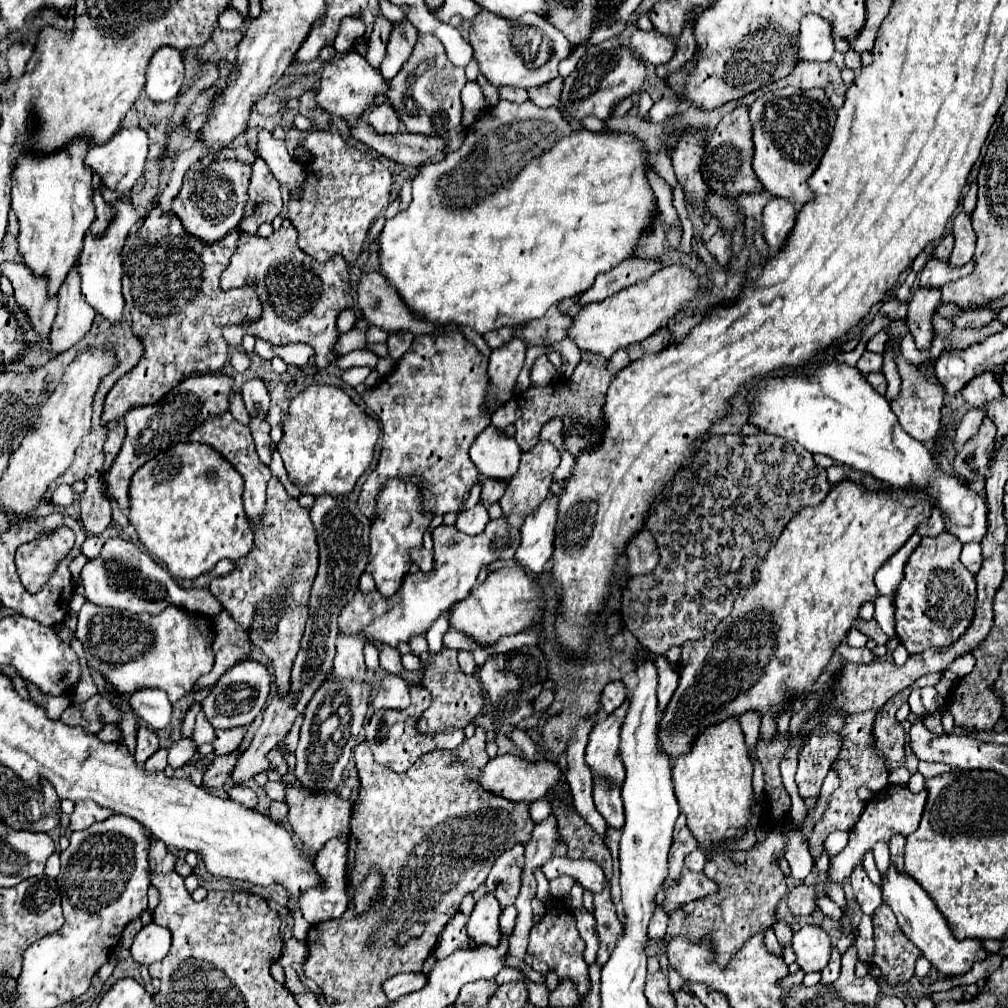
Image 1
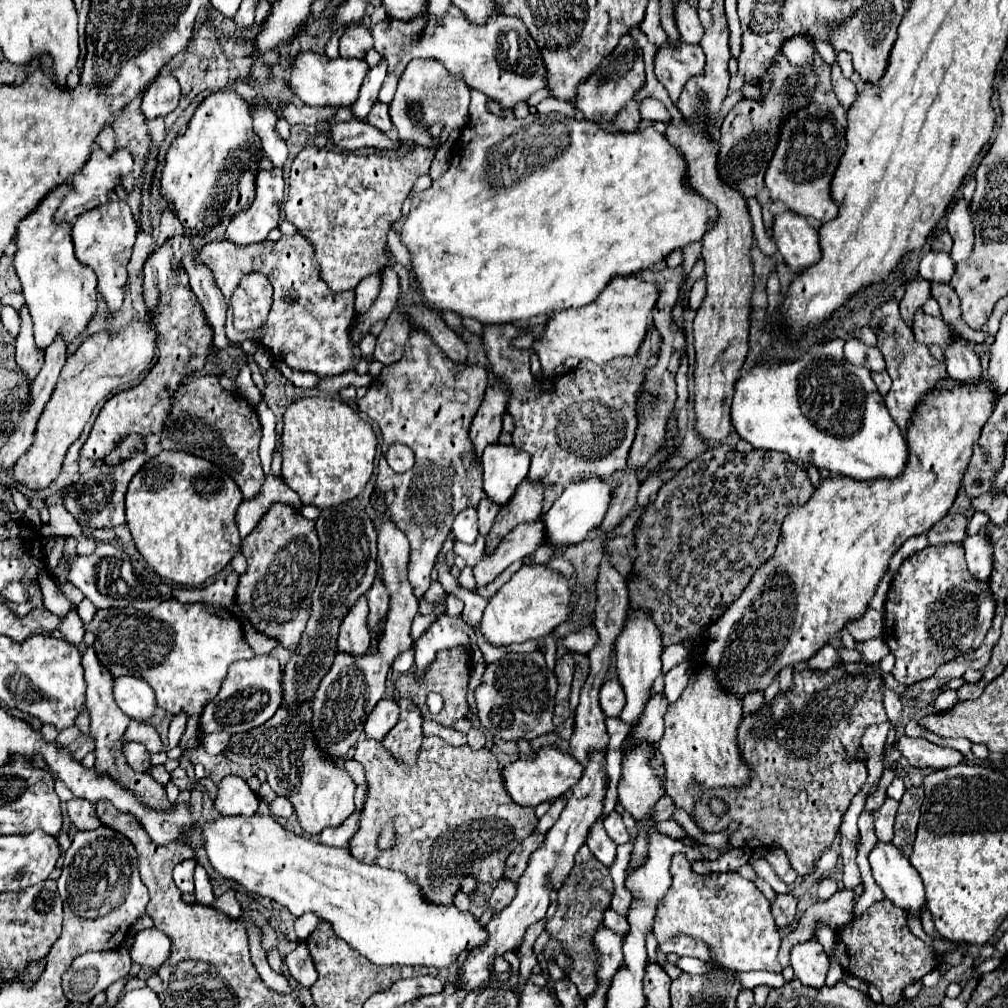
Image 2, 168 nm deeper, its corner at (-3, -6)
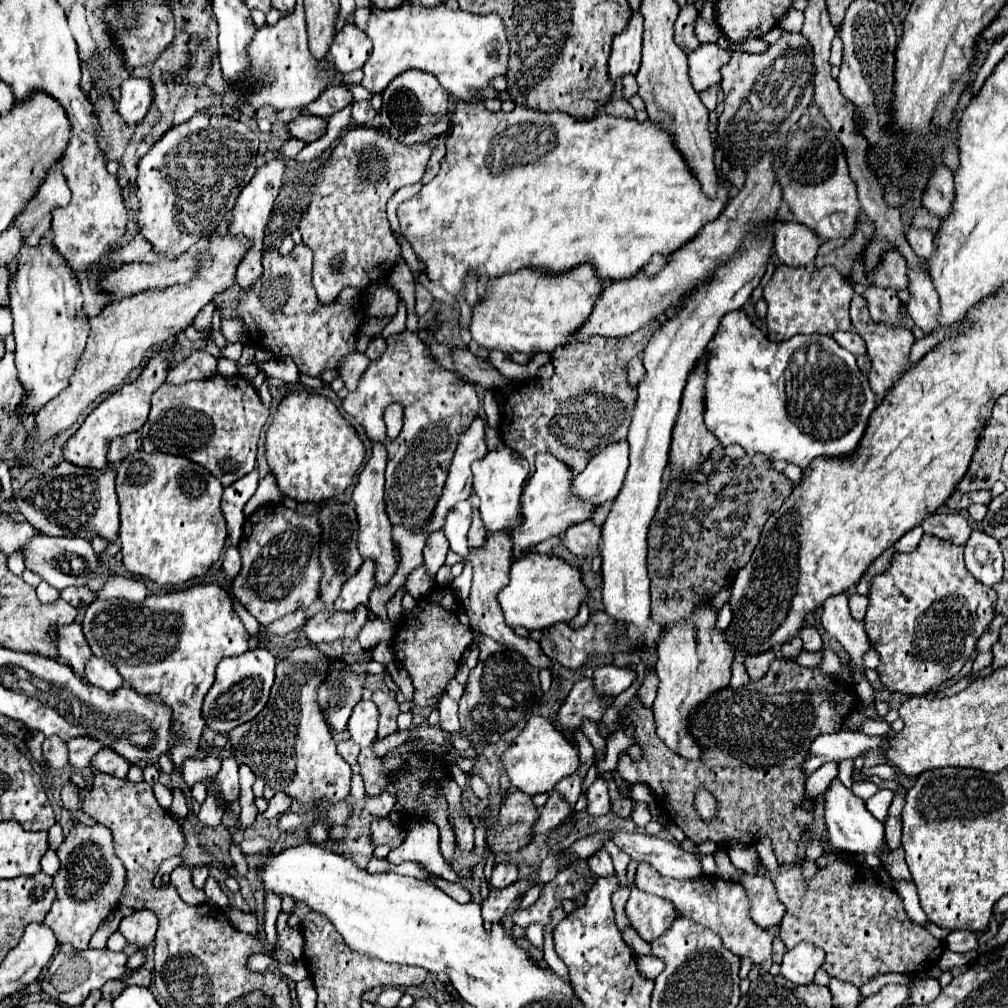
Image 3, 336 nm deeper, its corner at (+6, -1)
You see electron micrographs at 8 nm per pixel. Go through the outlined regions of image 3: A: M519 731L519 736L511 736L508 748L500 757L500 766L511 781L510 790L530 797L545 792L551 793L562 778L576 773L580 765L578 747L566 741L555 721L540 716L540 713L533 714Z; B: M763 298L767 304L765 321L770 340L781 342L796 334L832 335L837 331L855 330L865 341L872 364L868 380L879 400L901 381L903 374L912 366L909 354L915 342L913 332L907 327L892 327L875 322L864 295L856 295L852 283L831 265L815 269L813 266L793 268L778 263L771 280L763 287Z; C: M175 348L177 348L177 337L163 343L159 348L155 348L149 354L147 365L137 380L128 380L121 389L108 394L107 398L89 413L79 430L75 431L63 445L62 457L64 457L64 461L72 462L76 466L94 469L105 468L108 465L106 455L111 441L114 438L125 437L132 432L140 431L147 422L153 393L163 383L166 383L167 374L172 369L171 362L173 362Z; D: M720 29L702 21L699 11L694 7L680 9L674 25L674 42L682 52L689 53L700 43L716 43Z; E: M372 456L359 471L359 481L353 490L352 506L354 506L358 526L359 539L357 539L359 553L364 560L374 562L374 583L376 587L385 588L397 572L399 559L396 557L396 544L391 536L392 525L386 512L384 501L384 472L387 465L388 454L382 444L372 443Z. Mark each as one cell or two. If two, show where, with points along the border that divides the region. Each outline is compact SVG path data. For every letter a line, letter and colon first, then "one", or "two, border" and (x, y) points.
A: one
B: two, border (855, 294), (849, 302), (849, 316), (852, 328)
C: one
D: two, border (699, 17), (695, 21), (695, 35), (700, 42)
E: one

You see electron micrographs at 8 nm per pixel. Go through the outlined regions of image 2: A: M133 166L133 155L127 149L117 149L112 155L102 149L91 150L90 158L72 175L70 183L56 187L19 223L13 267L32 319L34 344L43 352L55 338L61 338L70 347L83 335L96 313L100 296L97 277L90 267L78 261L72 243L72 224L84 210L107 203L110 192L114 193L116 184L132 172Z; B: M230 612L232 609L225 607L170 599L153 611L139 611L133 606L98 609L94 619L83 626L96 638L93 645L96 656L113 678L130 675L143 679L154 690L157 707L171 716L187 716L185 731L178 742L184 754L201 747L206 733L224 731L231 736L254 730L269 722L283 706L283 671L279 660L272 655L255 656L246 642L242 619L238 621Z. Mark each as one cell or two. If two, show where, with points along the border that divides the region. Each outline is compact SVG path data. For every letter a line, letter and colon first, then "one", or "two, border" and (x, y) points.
A: two, border (70, 183), (70, 188), (61, 198), (52, 219), (58, 223), (67, 222), (71, 224)
B: two, border (254, 657), (237, 659), (226, 669), (219, 689), (199, 716), (198, 727), (205, 733)

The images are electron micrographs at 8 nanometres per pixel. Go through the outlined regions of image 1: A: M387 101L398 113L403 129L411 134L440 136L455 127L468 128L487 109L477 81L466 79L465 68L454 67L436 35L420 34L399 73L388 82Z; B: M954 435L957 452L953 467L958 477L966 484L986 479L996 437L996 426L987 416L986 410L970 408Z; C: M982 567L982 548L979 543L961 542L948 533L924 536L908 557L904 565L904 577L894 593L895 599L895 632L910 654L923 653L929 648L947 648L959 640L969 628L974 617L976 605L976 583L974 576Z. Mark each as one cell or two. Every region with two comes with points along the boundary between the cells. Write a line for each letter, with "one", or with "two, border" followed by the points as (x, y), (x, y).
A: two, border (467, 79), (461, 87), (462, 125)
B: two, border (986, 416), (982, 419), (975, 434), (957, 449)
C: two, border (963, 544), (960, 550), (960, 562), (974, 575)

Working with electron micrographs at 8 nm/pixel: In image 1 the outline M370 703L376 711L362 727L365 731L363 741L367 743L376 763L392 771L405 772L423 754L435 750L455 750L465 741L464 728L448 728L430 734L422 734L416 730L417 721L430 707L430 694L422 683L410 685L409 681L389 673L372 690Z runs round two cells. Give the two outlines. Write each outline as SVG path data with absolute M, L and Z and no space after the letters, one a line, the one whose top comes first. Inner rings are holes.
M389 673L372 690L370 703L376 711L407 708L411 702L410 688L409 681Z
M422 683L411 685L410 694L411 702L407 708L383 708L382 711L375 711L362 727L365 731L363 741L367 743L376 763L399 773L407 771L425 753L458 749L466 738L464 728L448 728L445 731L430 734L419 733L416 730L416 724L424 711L430 707L430 694L423 688Z

